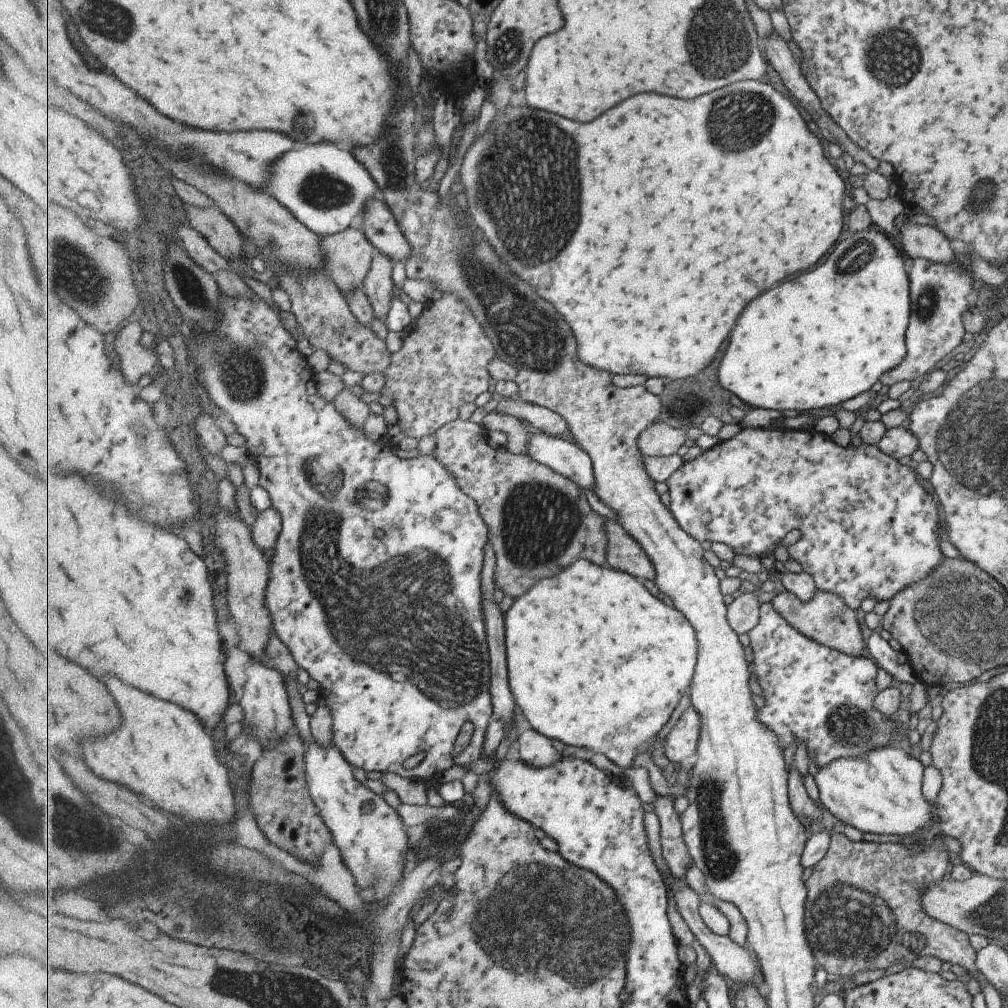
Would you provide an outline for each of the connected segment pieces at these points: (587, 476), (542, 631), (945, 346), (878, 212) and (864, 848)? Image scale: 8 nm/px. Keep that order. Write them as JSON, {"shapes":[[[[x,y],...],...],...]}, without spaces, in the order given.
{"shapes":[[[[532,429],[529,433],[531,447],[528,454],[550,465],[564,476],[570,477],[581,487],[597,492],[597,476],[592,456],[582,446],[571,444],[562,438]]],[[[586,558],[577,560],[566,572],[561,572],[556,578],[538,583],[528,595],[515,599],[507,616],[507,645],[509,652],[509,675],[511,685],[516,694],[517,706],[522,710],[531,726],[551,739],[561,740],[566,745],[595,750],[608,756],[609,752],[622,750],[640,750],[648,747],[646,742],[652,742],[666,728],[672,714],[680,706],[684,694],[693,686],[700,659],[699,636],[690,619],[676,607],[668,606],[662,598],[654,596],[637,576],[612,566],[602,566]]],[[[955,257],[951,263],[933,263],[925,258],[912,260],[909,273],[911,313],[905,332],[907,353],[898,366],[880,376],[880,389],[903,380],[912,381],[936,369],[936,364],[962,342],[966,334],[962,324],[964,314],[973,305],[973,279],[973,273]]],[[[893,195],[883,201],[870,199],[865,205],[871,222],[876,224],[878,228],[882,228],[884,233],[898,242],[899,233],[895,229],[894,221],[899,214],[904,214],[906,206],[904,206],[902,200]]],[[[833,832],[829,842],[829,849],[826,851],[825,858],[820,860],[818,864],[812,867],[812,874],[808,878],[806,888],[808,889],[808,899],[806,899],[806,928],[808,929],[809,944],[812,946],[814,954],[816,954],[819,965],[824,966],[826,971],[836,976],[856,975],[857,972],[864,970],[887,970],[890,966],[898,963],[912,962],[913,959],[919,959],[920,957],[934,957],[935,959],[944,961],[951,961],[952,964],[960,964],[967,972],[967,978],[976,978],[980,983],[980,986],[984,986],[987,982],[987,978],[978,970],[975,965],[977,952],[974,951],[969,941],[969,934],[964,931],[958,930],[953,926],[933,919],[930,915],[924,912],[921,905],[921,894],[923,888],[930,883],[939,883],[942,881],[942,876],[946,870],[948,870],[948,851],[936,840],[930,840],[924,850],[916,853],[915,847],[912,846],[907,849],[905,846],[897,843],[865,843],[863,841],[853,842],[850,841],[842,832]]]]}

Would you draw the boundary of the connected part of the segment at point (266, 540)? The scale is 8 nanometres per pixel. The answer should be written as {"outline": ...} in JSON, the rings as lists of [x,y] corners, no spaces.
{"outline":[[[272,506],[260,512],[253,526],[253,538],[264,552],[268,552],[270,549],[278,548],[282,531],[283,516]]]}

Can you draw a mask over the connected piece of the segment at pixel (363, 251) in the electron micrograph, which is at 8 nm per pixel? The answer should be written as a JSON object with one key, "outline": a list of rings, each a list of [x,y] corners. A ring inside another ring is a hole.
{"outline":[[[352,227],[340,235],[323,237],[323,249],[329,260],[327,268],[332,279],[337,282],[347,298],[353,291],[365,288],[366,279],[372,270],[378,248],[368,238],[364,229]]]}

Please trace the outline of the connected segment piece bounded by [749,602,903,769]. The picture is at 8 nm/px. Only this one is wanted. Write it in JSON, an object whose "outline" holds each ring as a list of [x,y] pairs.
{"outline":[[[772,604],[761,607],[761,621],[751,633],[751,647],[755,660],[754,671],[763,688],[765,705],[759,710],[758,720],[773,730],[782,742],[782,748],[790,748],[794,742],[806,744],[809,758],[820,769],[828,767],[836,759],[855,759],[872,750],[893,746],[891,742],[896,732],[901,734],[902,722],[892,720],[874,706],[878,694],[875,676],[878,664],[872,658],[852,656],[842,651],[821,645],[800,632]]]}

